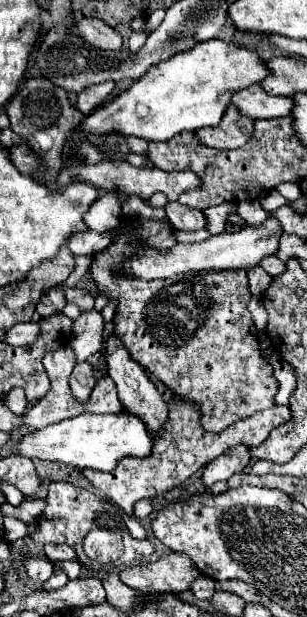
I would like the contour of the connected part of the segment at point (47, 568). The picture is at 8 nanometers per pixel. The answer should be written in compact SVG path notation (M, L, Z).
M27 559L25 569L33 581L45 583L53 575L53 565L47 559Z

